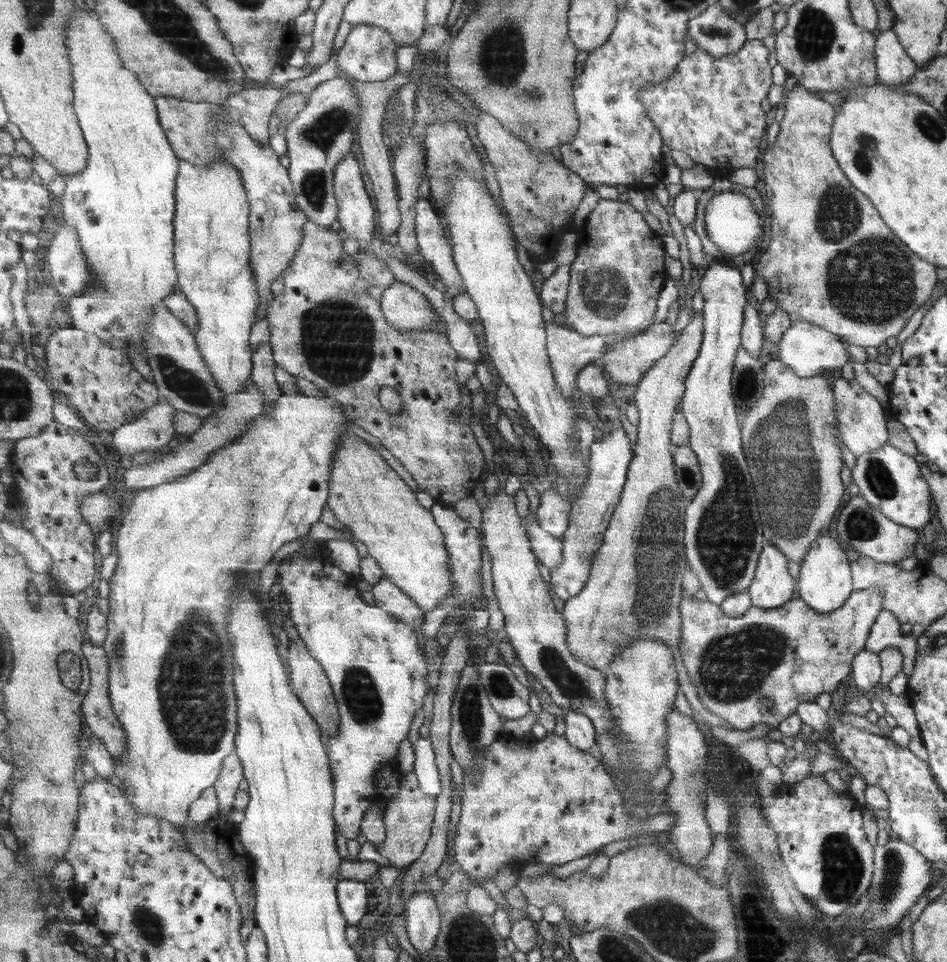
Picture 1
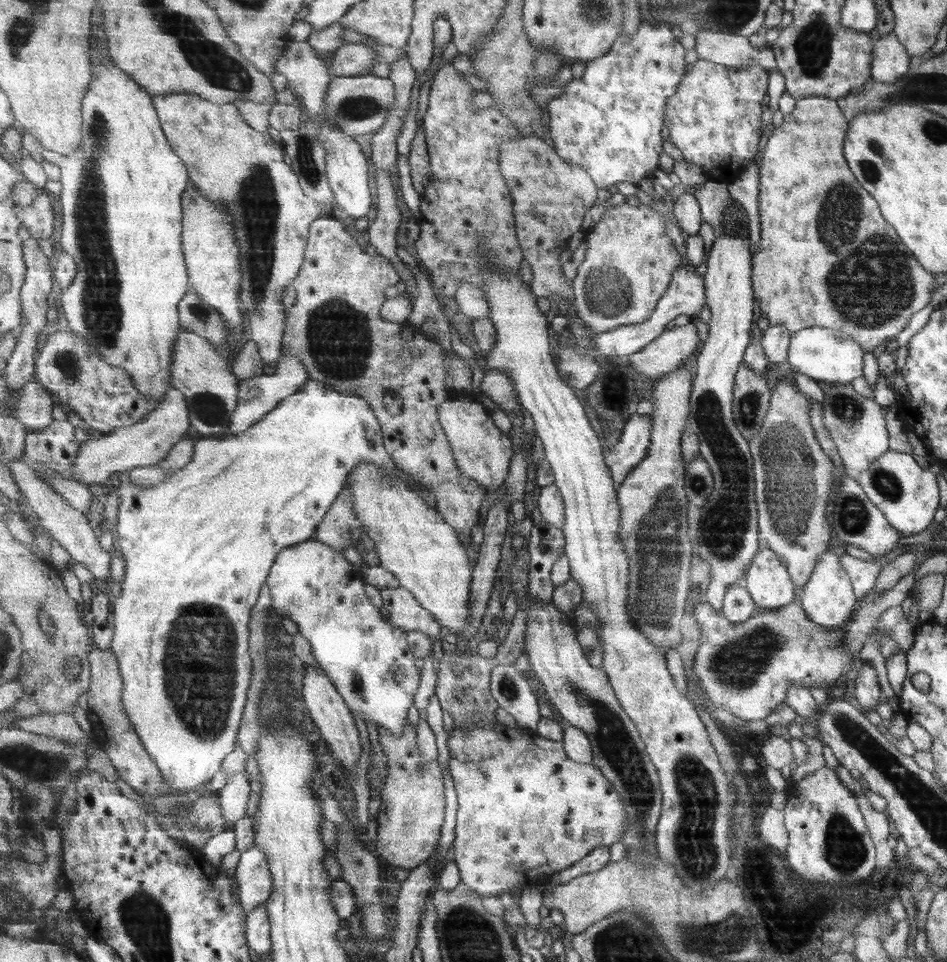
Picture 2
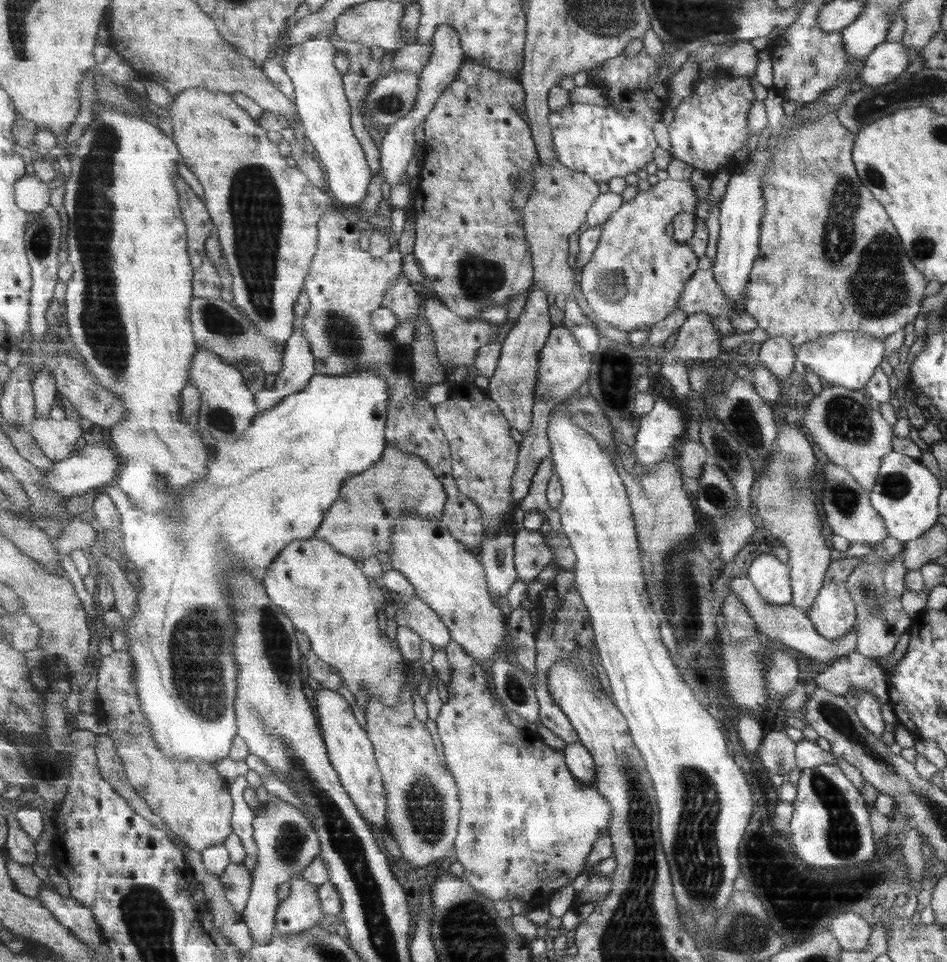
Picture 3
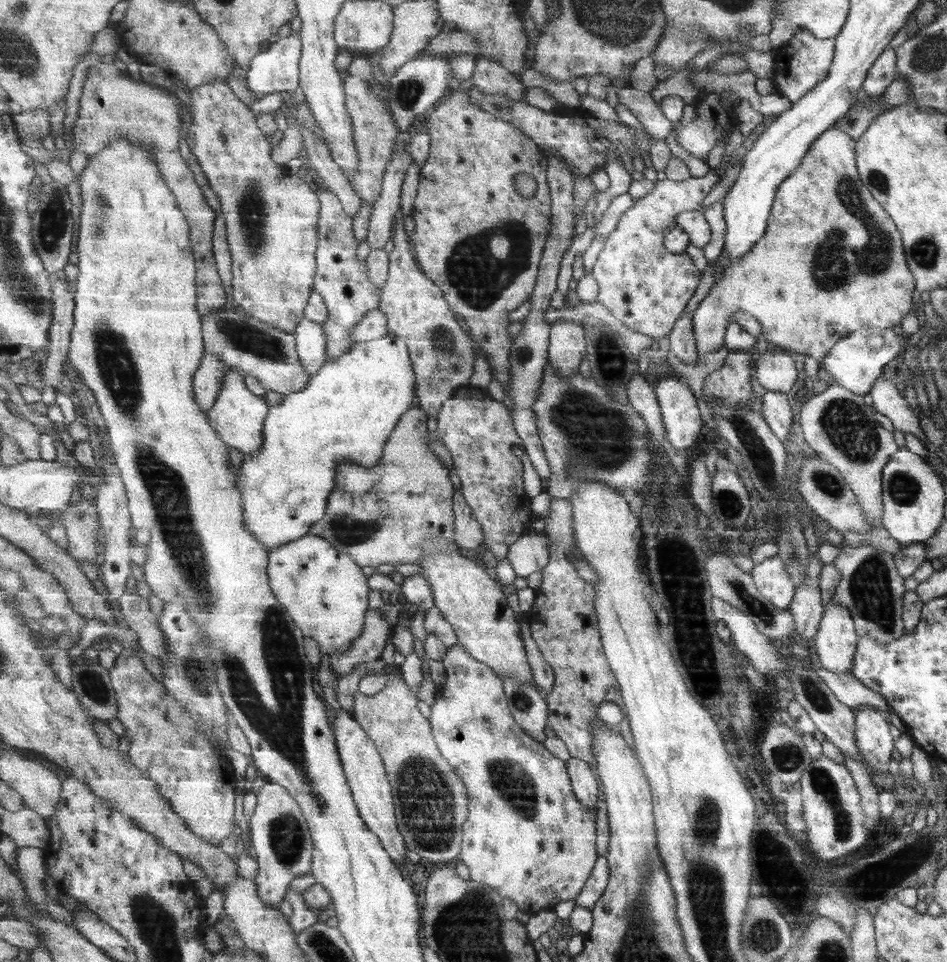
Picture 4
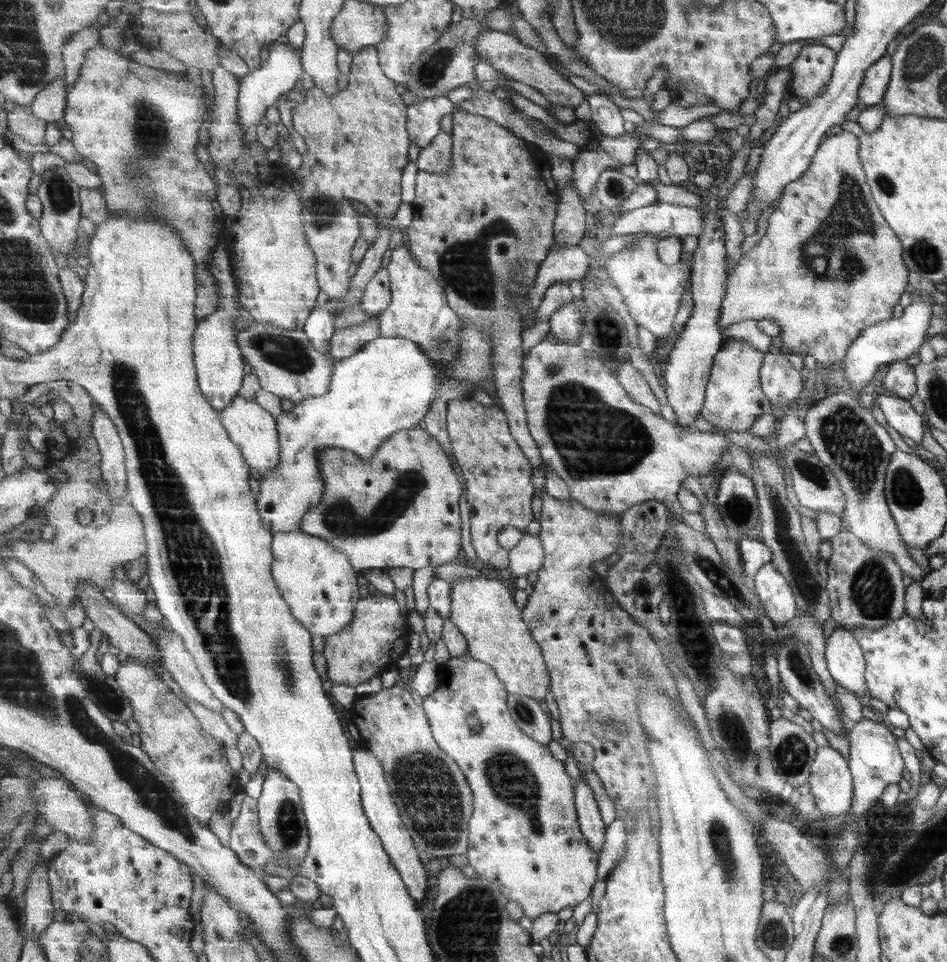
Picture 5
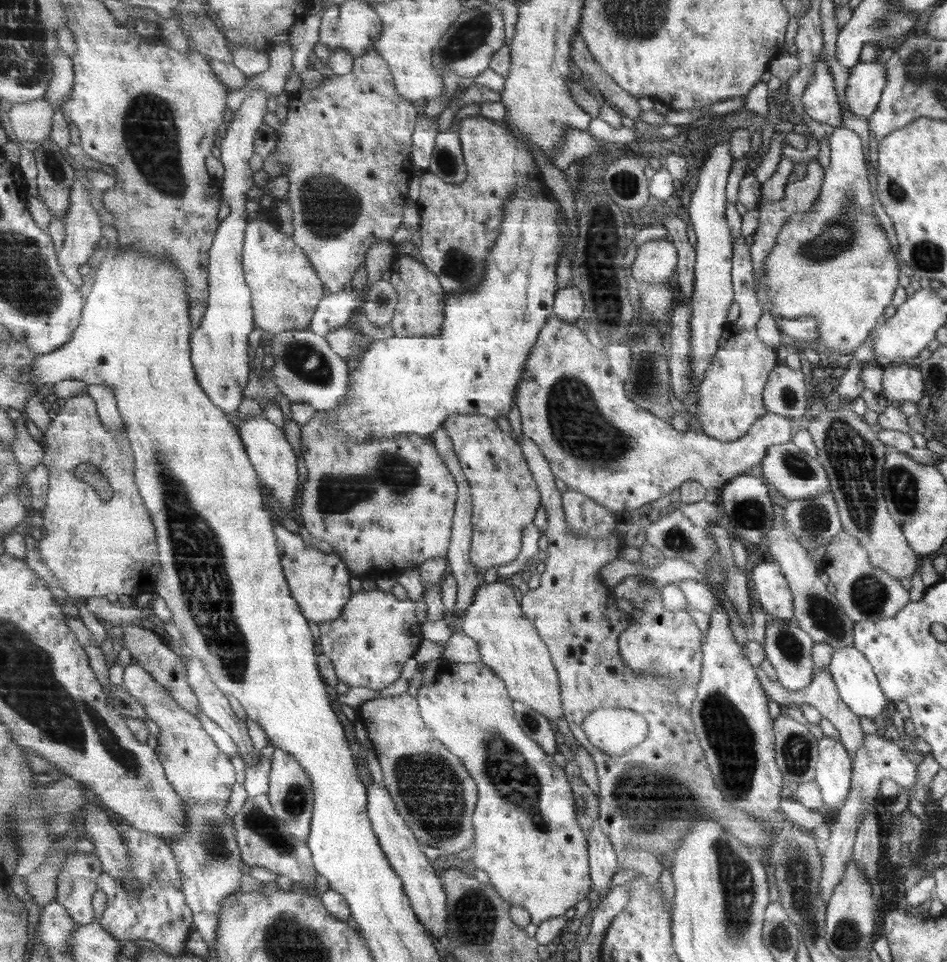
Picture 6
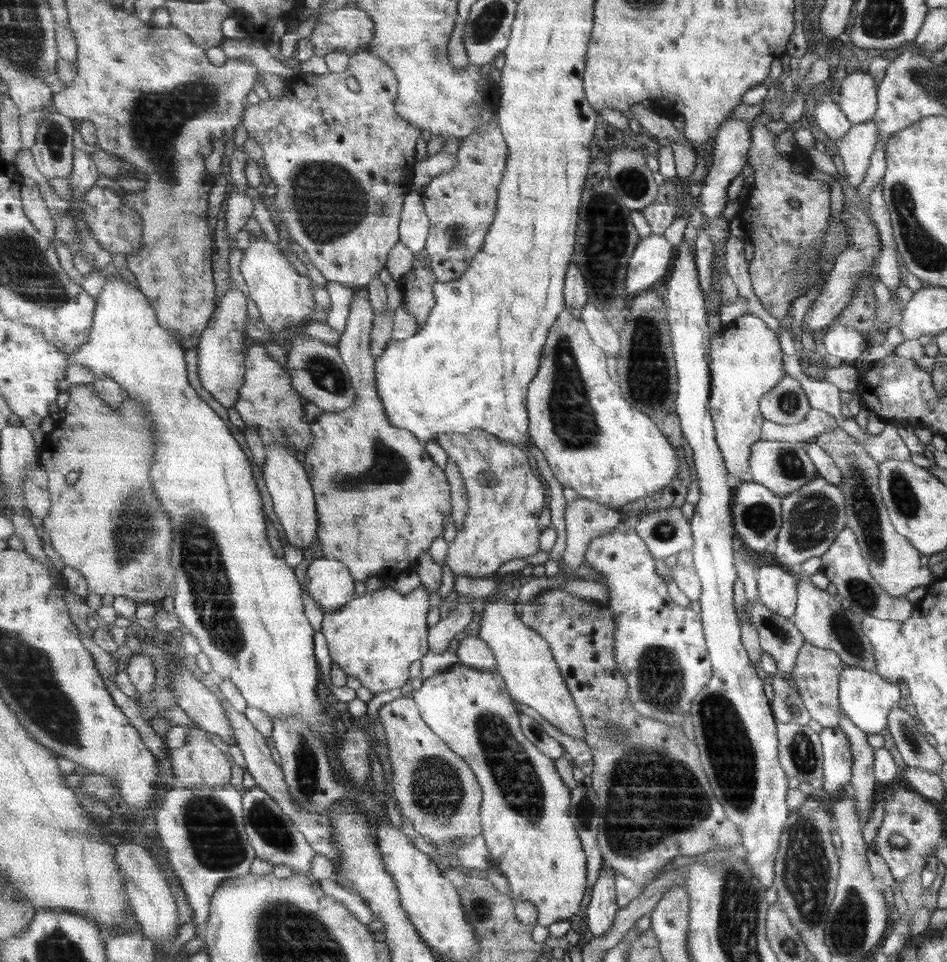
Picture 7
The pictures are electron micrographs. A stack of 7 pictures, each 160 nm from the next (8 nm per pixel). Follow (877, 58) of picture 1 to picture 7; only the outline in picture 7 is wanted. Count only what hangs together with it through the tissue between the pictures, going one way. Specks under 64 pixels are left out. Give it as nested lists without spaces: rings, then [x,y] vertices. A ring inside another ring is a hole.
[[[852,71],[841,80],[839,108],[852,124],[871,121],[876,109],[876,87],[869,74]]]

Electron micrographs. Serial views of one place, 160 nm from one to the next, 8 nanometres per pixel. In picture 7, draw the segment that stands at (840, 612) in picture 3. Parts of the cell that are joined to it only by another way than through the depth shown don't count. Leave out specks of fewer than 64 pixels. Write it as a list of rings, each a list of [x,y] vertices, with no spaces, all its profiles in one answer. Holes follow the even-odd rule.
[[[844,666],[838,676],[839,709],[866,736],[881,732],[886,726],[889,710],[901,699],[898,684],[884,681],[876,672],[854,666]]]

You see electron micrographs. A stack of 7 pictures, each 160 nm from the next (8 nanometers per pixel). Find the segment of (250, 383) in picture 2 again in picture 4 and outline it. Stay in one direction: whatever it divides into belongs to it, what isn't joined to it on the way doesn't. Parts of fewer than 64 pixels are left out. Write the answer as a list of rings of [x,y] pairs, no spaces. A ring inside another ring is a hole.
[[[304,318],[296,330],[298,353],[308,375],[315,376],[327,362],[327,335],[323,324]]]

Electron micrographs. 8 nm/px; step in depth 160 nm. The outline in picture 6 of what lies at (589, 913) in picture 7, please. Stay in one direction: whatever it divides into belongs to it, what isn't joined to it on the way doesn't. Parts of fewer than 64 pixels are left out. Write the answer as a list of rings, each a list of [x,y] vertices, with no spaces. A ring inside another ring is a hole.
[[[596,820],[593,823],[591,834],[587,836],[590,852],[590,873],[593,881],[592,890],[600,892],[600,900],[605,899],[607,896],[607,888],[610,888],[611,882],[613,882],[613,876],[618,871],[619,861],[618,861],[618,852],[614,849],[614,844],[607,838],[605,832],[601,828],[601,823]]]

